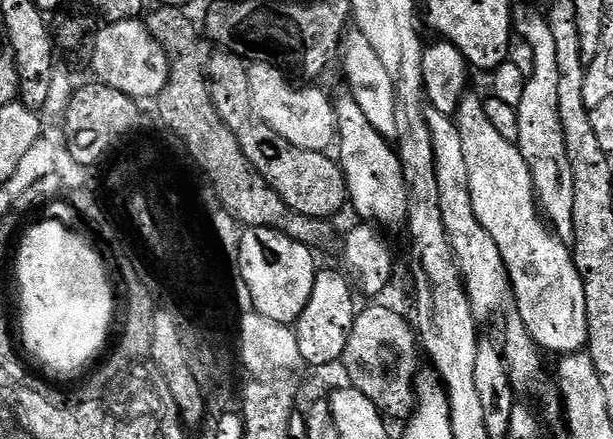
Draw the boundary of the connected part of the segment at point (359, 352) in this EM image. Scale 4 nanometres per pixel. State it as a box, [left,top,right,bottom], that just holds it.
[343,305,419,423]

